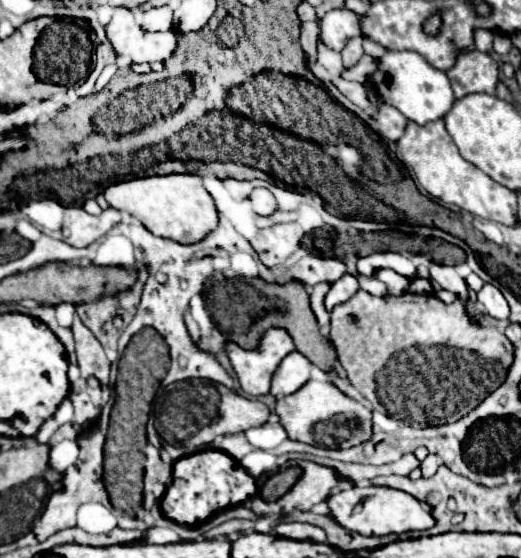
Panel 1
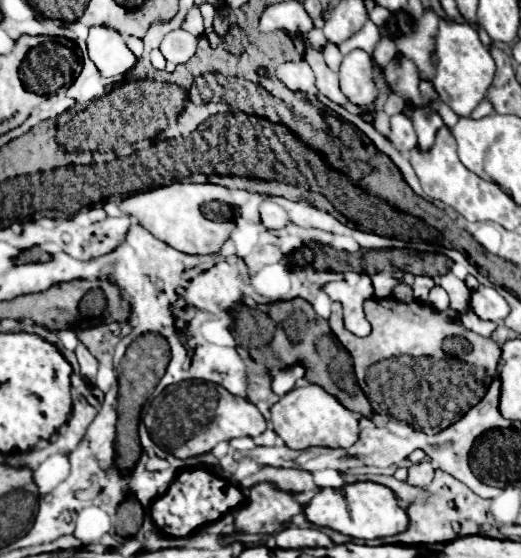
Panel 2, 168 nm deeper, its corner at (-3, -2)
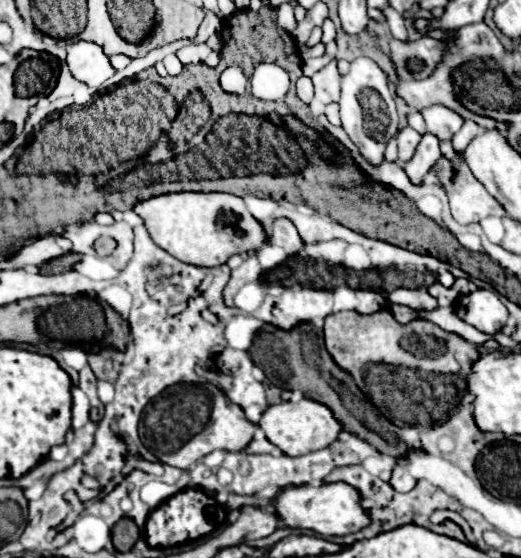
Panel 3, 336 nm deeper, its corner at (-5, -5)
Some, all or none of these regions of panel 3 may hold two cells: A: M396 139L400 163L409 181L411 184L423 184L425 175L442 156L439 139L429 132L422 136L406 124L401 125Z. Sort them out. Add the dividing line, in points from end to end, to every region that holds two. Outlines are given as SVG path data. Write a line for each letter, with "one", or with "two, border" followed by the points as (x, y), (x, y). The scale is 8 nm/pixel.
A: two, border (421, 135), (413, 155), (401, 163)

